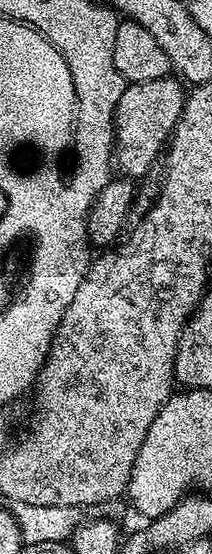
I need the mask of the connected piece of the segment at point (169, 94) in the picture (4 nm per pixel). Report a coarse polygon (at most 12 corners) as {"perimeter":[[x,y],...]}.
{"perimeter":[[179,78],[128,83],[114,120],[114,167],[146,174],[186,98]]}

